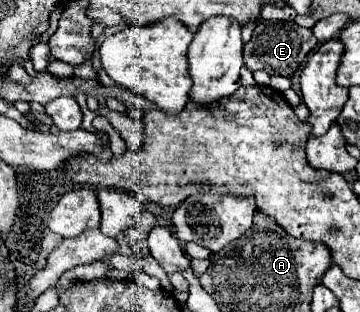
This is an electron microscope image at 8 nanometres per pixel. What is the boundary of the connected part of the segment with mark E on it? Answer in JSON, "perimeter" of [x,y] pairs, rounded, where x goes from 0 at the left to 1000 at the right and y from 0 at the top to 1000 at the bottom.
{"perimeter":[[[725,64],[708,96],[697,128],[675,147],[675,179],[681,205],[692,224],[736,224],[753,244],[792,244],[814,250],[842,205],[853,199],[853,179],[875,154],[881,122],[869,115],[864,90],[836,90],[819,71],[758,71],[758,64]]]}

